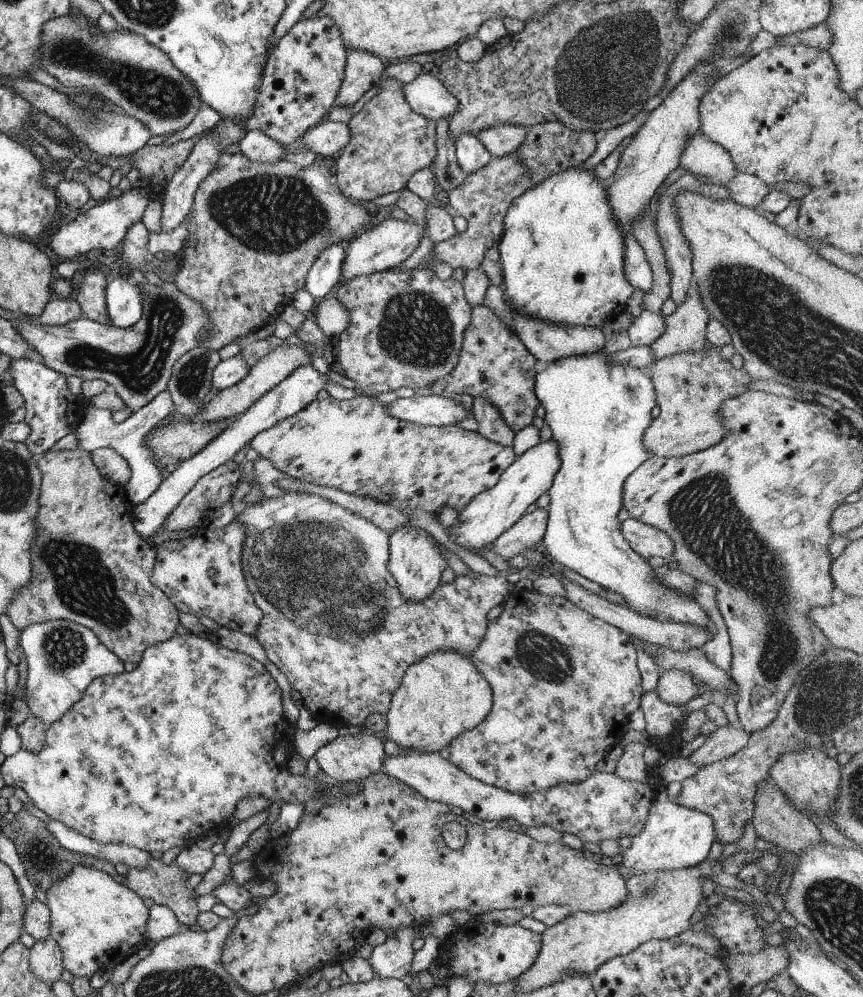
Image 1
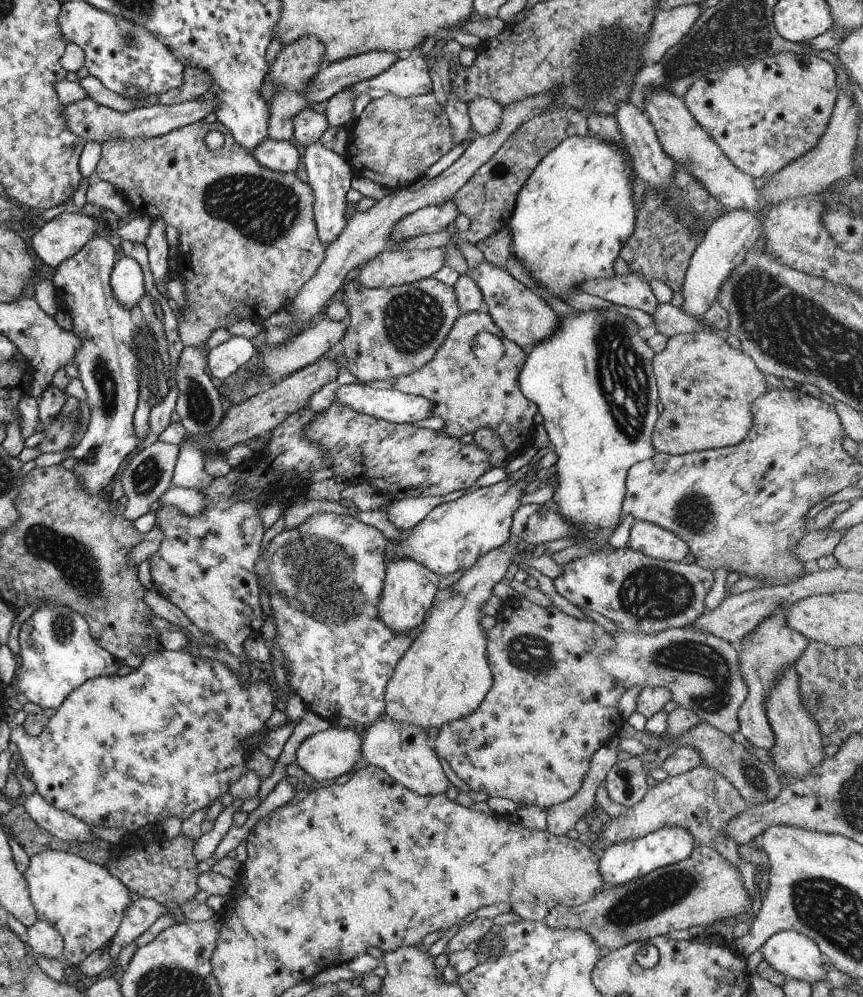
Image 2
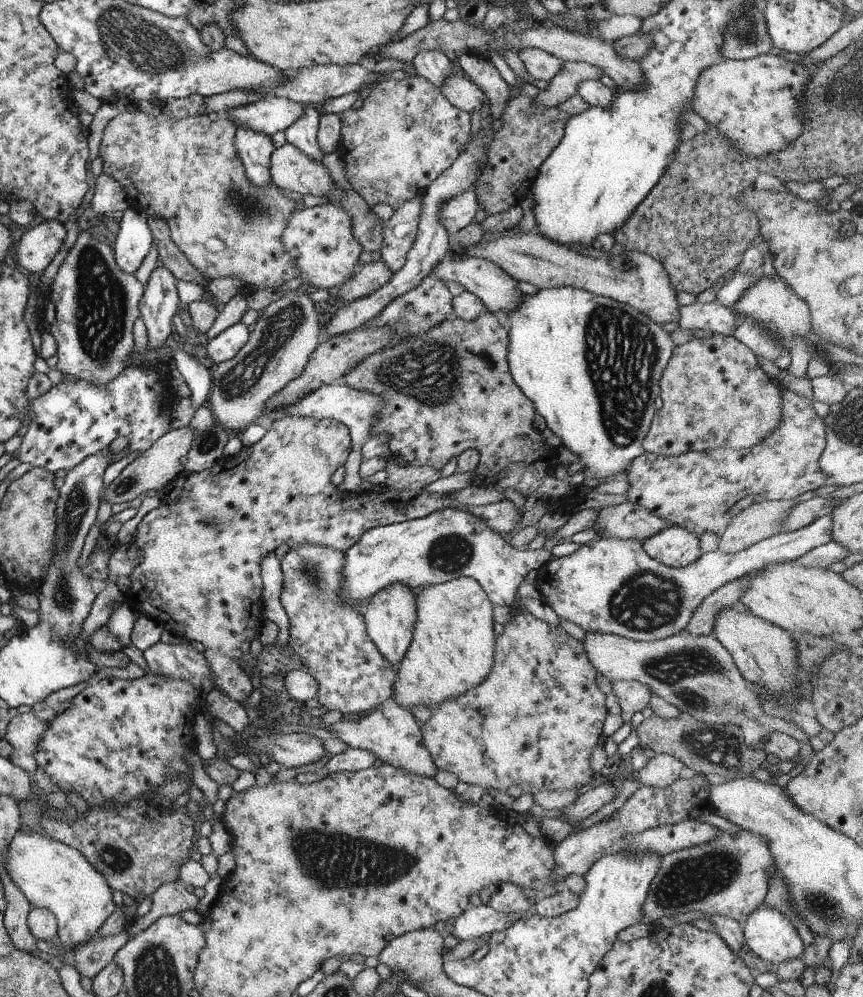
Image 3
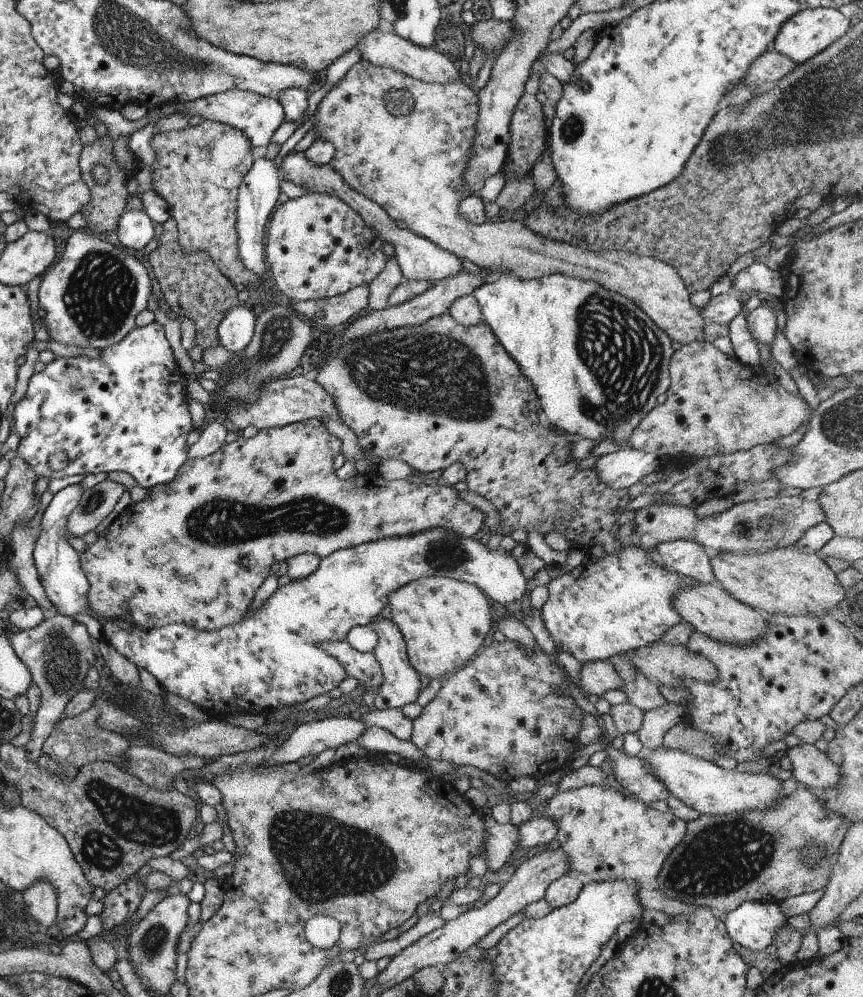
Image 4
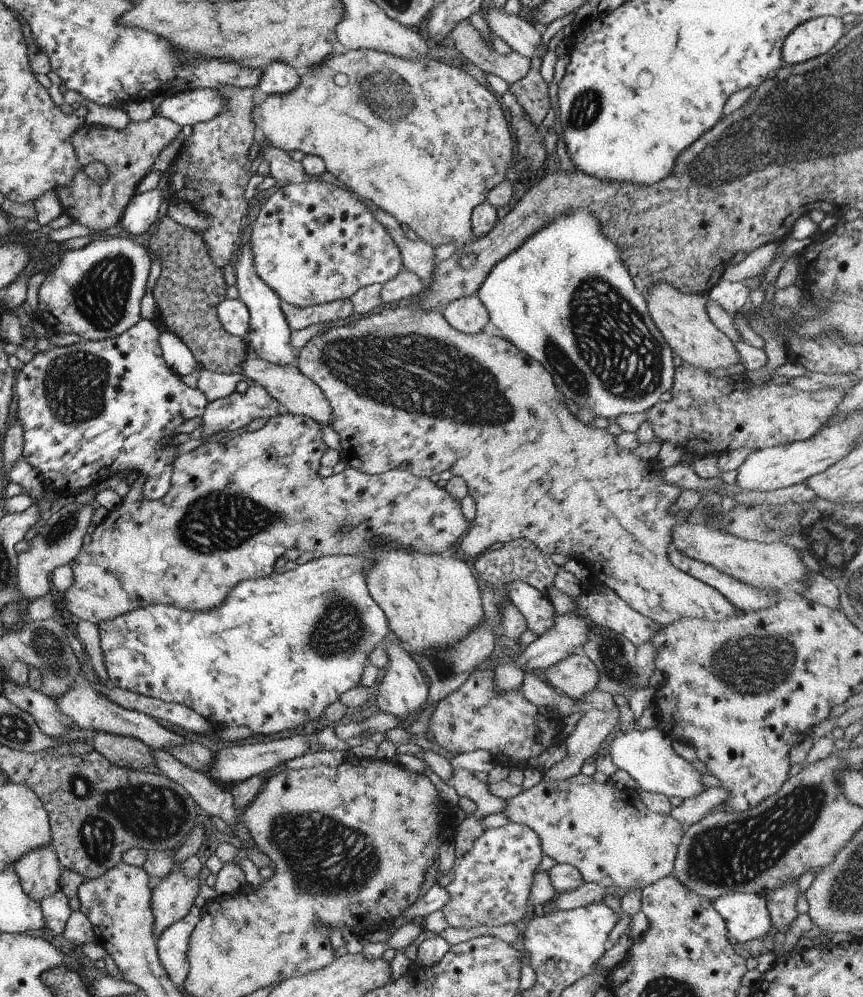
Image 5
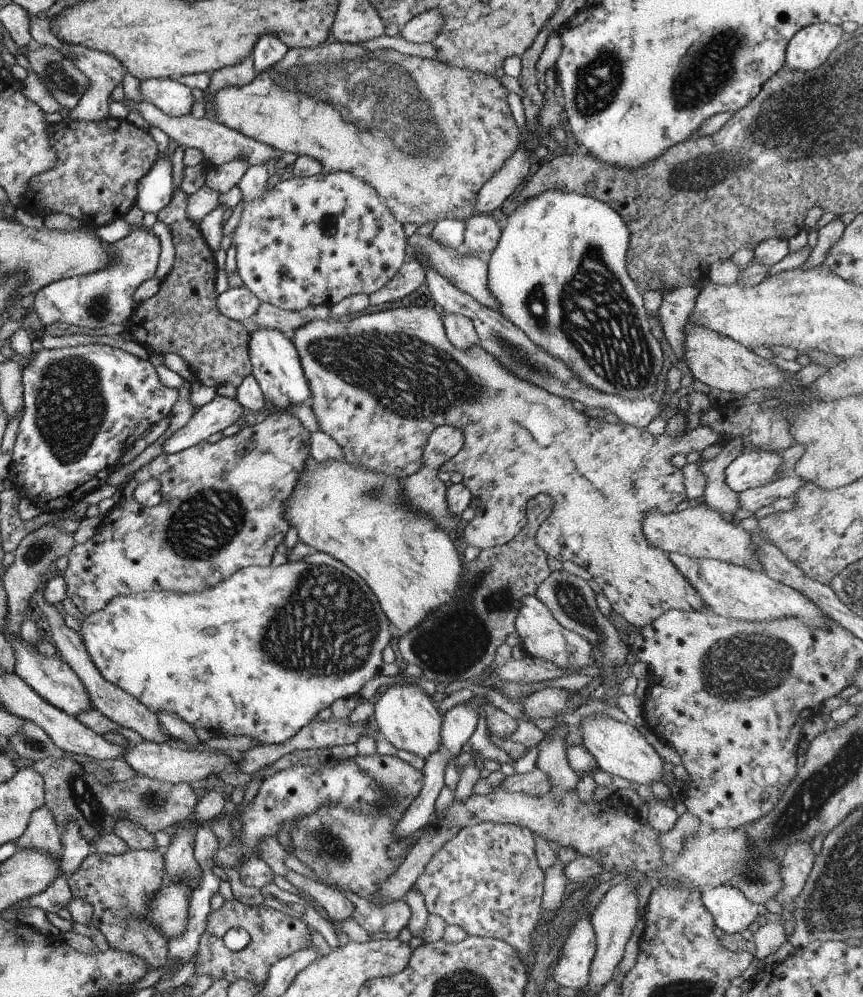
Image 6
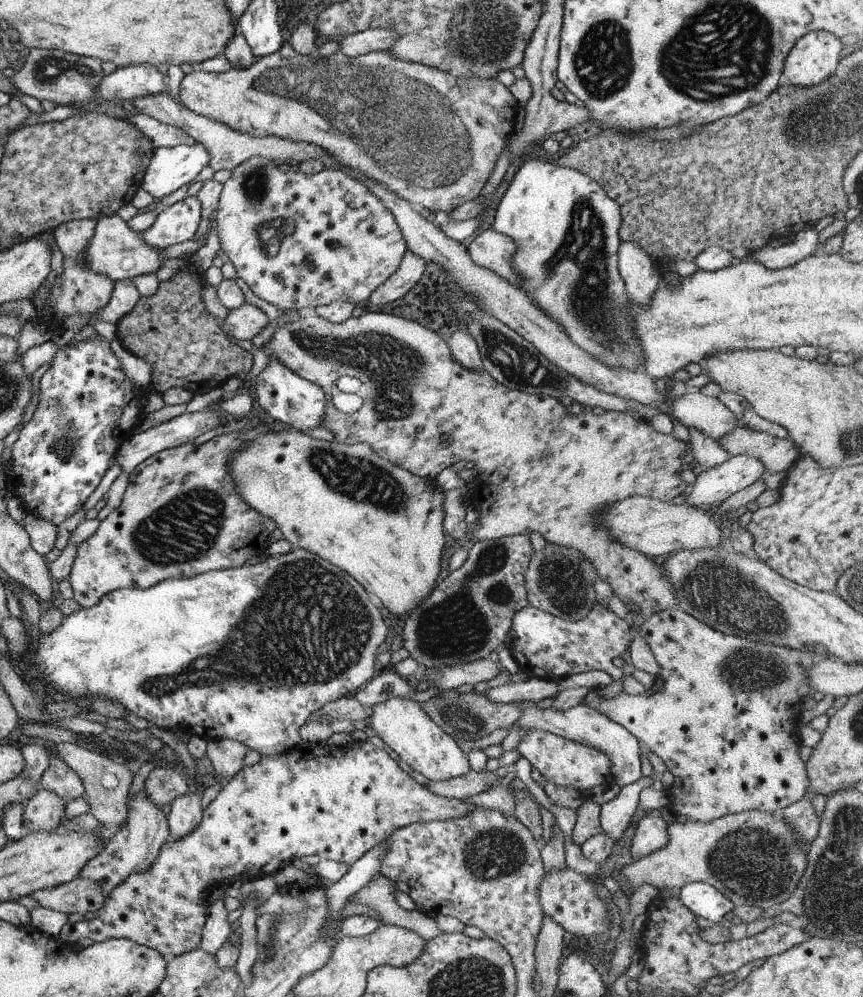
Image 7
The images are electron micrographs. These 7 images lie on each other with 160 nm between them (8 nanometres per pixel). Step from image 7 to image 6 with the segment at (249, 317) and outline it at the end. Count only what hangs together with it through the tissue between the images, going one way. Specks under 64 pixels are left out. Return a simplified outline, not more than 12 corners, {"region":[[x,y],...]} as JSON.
{"region":[[260,302],[246,321],[248,331],[279,329],[288,339],[310,320],[330,318],[330,306],[298,311]]}

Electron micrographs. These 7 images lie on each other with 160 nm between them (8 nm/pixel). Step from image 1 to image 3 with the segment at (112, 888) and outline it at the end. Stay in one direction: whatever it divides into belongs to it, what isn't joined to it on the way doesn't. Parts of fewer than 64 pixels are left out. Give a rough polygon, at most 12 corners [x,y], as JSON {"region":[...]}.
{"region":[[17,831],[6,871],[58,943],[85,945],[115,910],[74,848]]}

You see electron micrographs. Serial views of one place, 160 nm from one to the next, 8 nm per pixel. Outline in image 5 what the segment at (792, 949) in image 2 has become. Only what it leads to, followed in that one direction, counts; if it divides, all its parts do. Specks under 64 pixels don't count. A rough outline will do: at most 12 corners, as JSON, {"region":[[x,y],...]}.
{"region":[[729,893],[712,902],[737,942],[769,934],[762,895]]}

